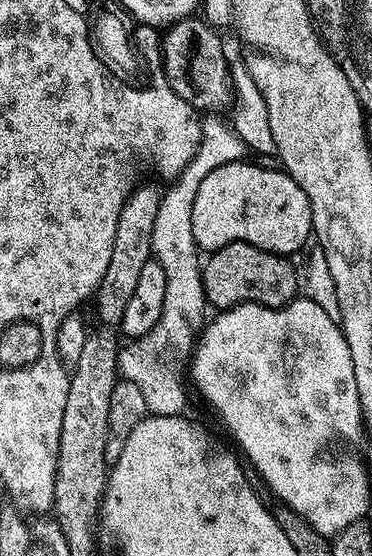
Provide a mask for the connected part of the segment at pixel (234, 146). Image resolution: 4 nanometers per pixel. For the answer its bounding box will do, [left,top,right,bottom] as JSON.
[118,117,247,416]

